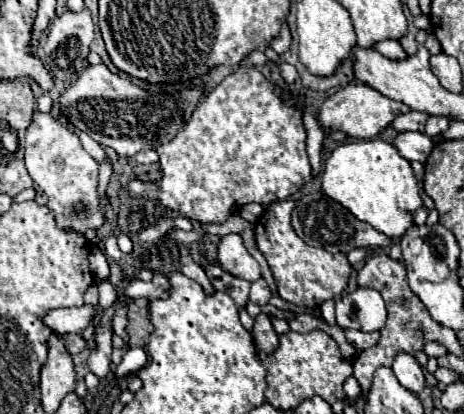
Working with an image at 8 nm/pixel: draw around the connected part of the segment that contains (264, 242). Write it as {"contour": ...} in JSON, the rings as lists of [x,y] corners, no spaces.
{"contour":[[[295,199],[267,205],[265,213],[259,217],[255,225],[255,239],[259,251],[265,255],[275,275],[279,297],[293,305],[314,309],[347,287],[351,265],[347,261],[347,255],[331,255],[329,251],[315,249],[297,237],[297,233],[291,227],[291,211],[295,209],[295,205]]]}

